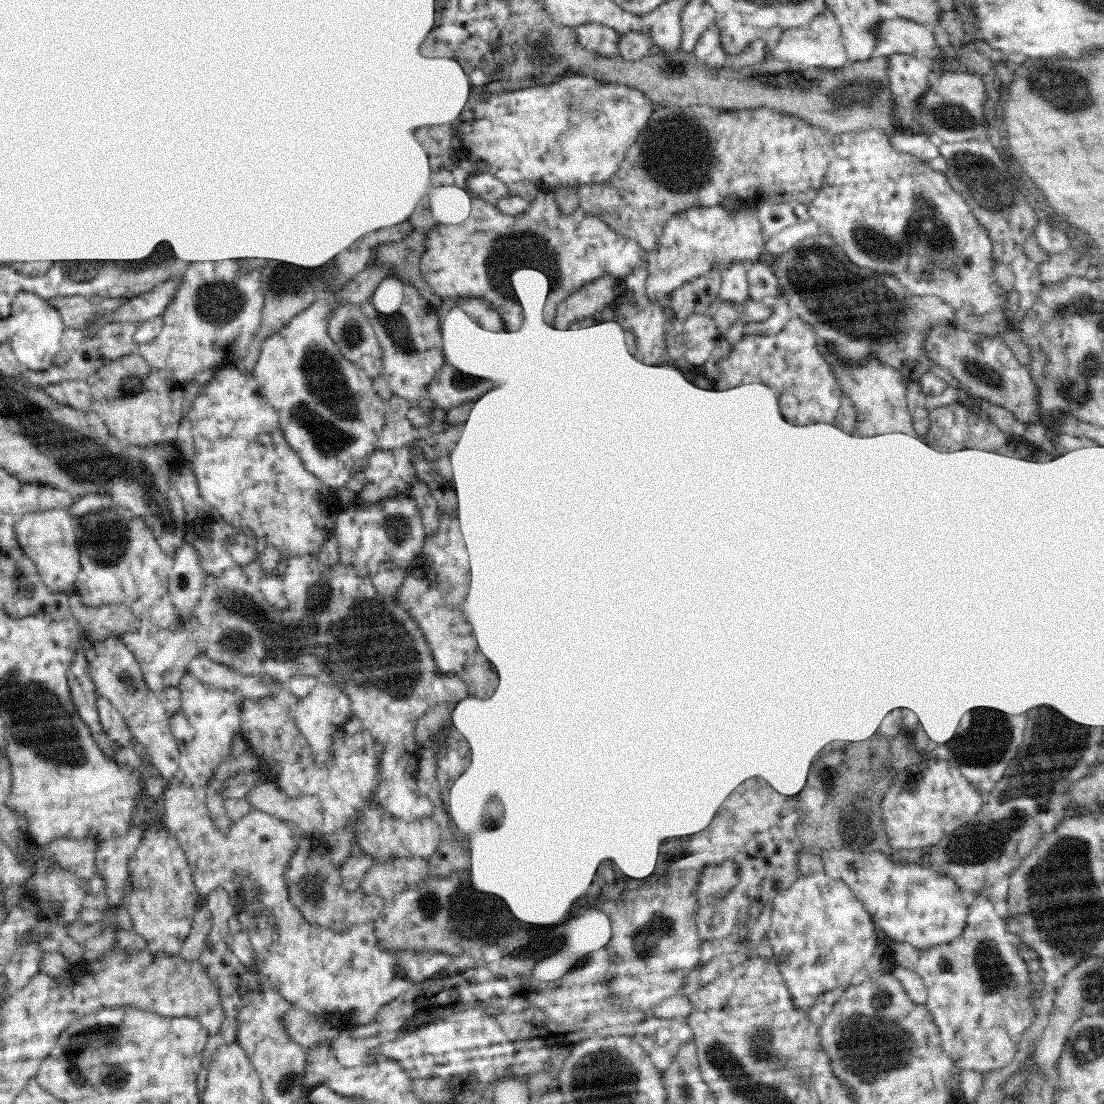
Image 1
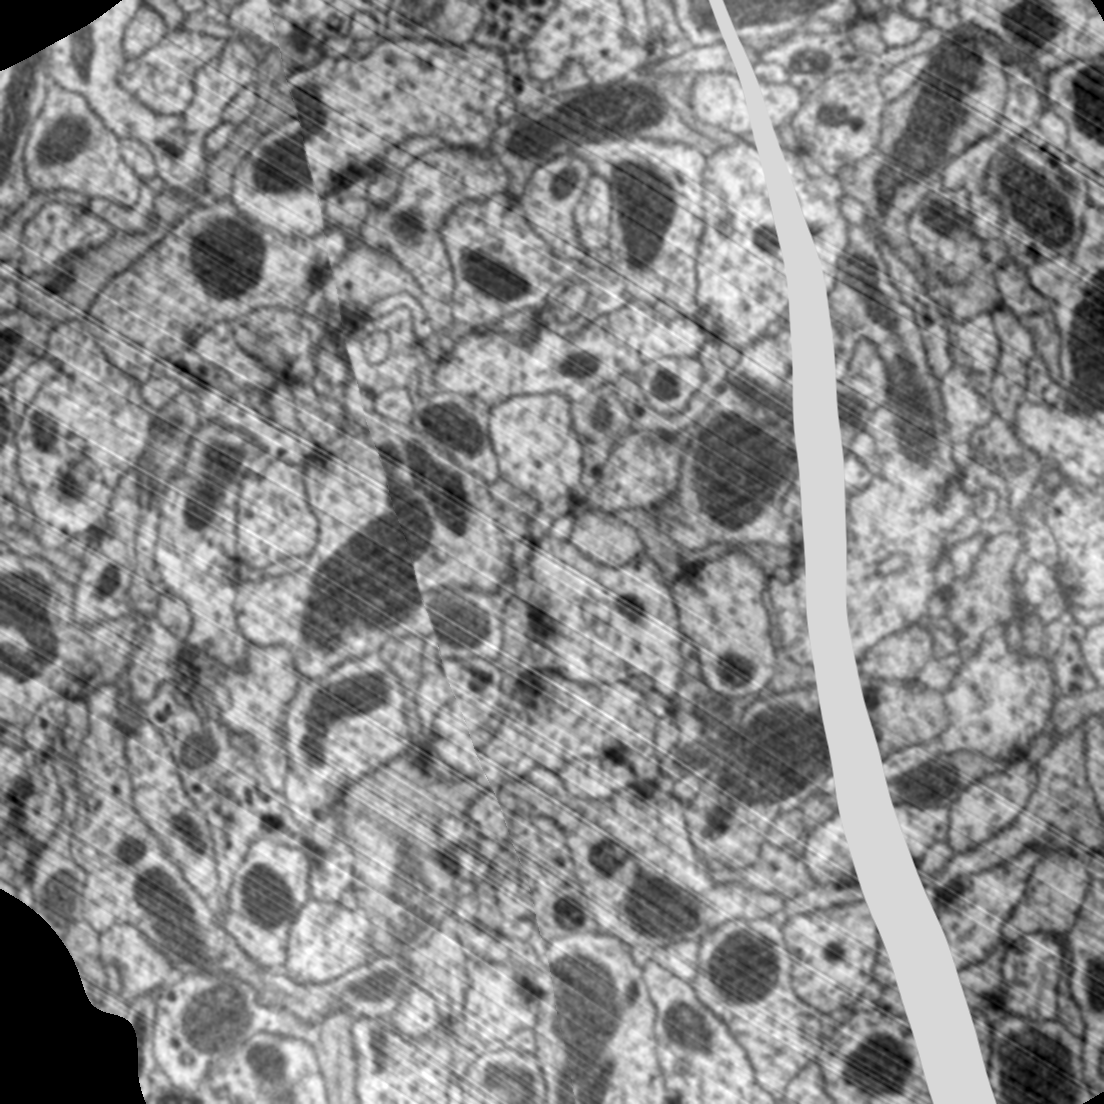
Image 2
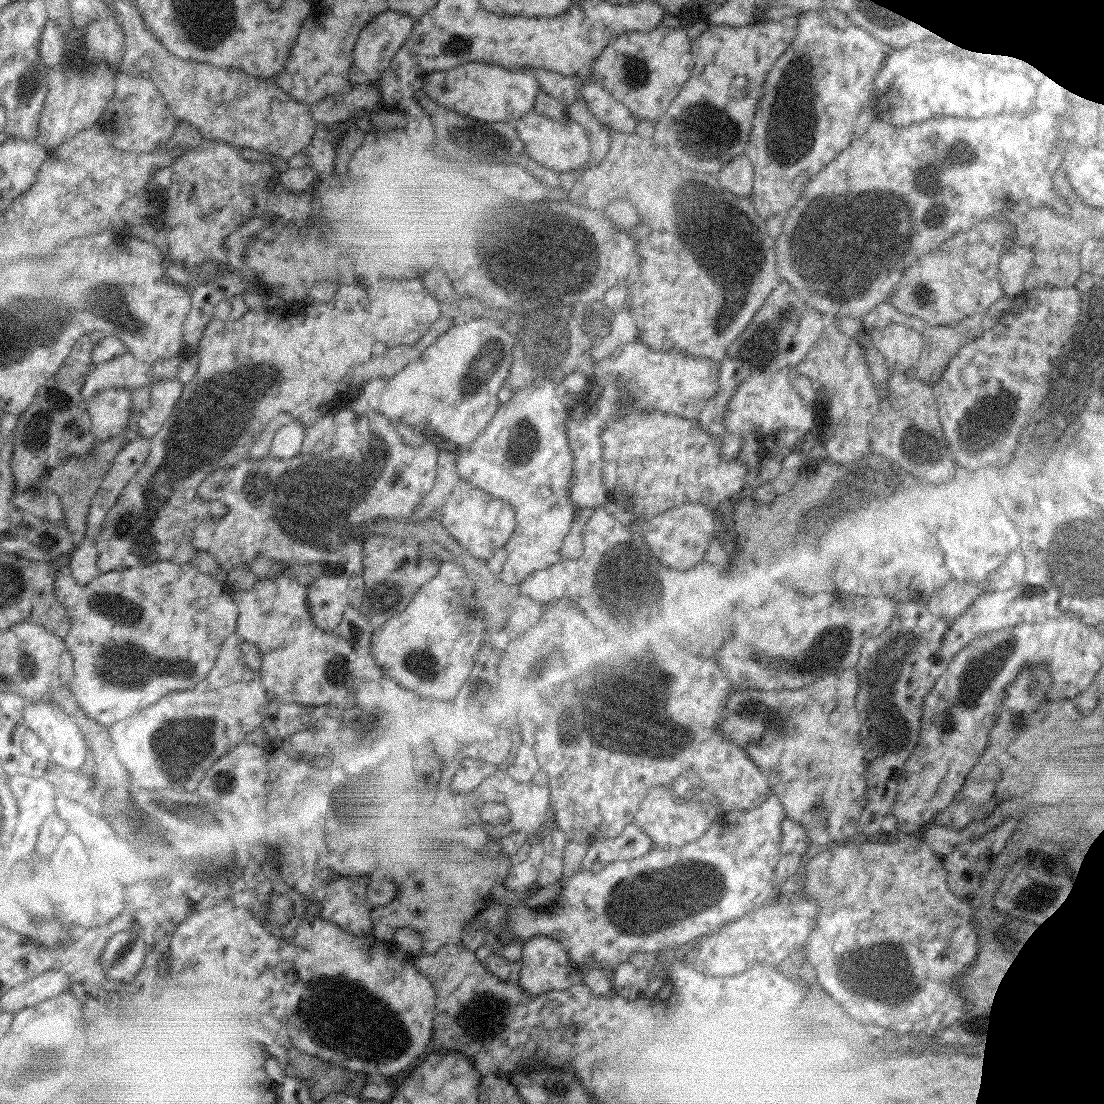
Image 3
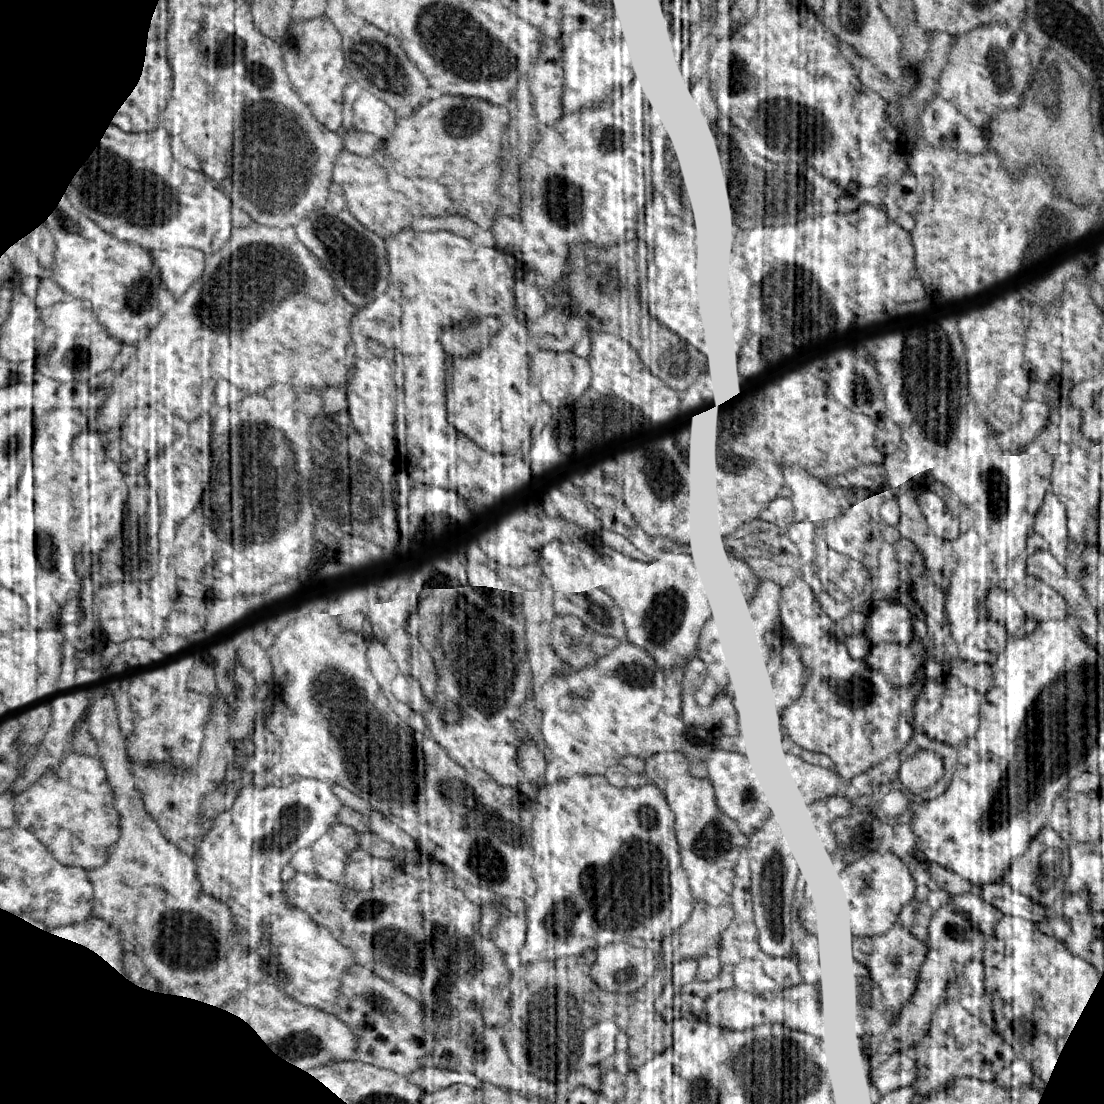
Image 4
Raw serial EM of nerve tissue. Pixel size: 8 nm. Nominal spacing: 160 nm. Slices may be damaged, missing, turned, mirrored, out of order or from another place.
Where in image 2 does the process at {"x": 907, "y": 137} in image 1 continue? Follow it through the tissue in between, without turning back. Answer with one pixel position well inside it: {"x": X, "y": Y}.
{"x": 26, "y": 385}

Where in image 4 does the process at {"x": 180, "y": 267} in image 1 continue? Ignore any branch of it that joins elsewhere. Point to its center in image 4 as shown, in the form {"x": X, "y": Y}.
{"x": 785, "y": 1077}

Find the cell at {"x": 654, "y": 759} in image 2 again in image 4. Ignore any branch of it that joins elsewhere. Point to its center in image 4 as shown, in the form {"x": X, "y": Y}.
{"x": 491, "y": 398}

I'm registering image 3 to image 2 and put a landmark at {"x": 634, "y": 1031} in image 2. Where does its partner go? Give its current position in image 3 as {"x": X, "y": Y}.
{"x": 828, "y": 183}

